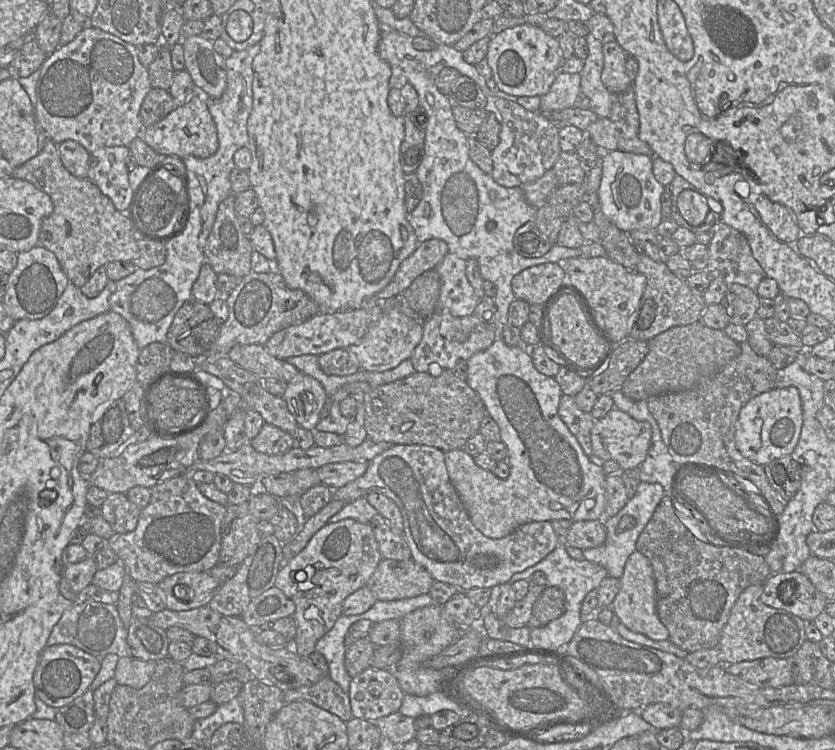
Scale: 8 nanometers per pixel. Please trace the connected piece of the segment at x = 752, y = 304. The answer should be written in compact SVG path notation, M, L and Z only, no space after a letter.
M732 284L722 304L729 316L729 323L746 326L757 316L759 296L747 286Z

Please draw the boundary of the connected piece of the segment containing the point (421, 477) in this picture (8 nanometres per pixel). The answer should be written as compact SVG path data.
M397 444L368 462L366 472L343 487L333 489L332 499L350 503L370 492L382 493L398 506L404 527L404 536L411 552L411 559L427 570L435 581L458 587L460 591L472 588L492 588L506 583L518 572L543 560L559 542L551 521L534 521L522 524L509 535L492 539L484 536L472 523L458 493L450 482L444 452L421 444Z

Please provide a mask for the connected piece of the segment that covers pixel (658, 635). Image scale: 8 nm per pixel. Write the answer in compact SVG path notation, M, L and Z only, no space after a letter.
M634 551L628 557L620 578L619 592L610 607L613 613L630 630L656 641L669 639L669 631L657 614L656 585L652 565L648 558L639 551Z

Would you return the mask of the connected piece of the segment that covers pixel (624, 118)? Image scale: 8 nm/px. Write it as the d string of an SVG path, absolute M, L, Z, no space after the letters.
M633 84L617 94L611 106L609 119L616 127L619 151L654 157L651 147L639 138L640 121Z

